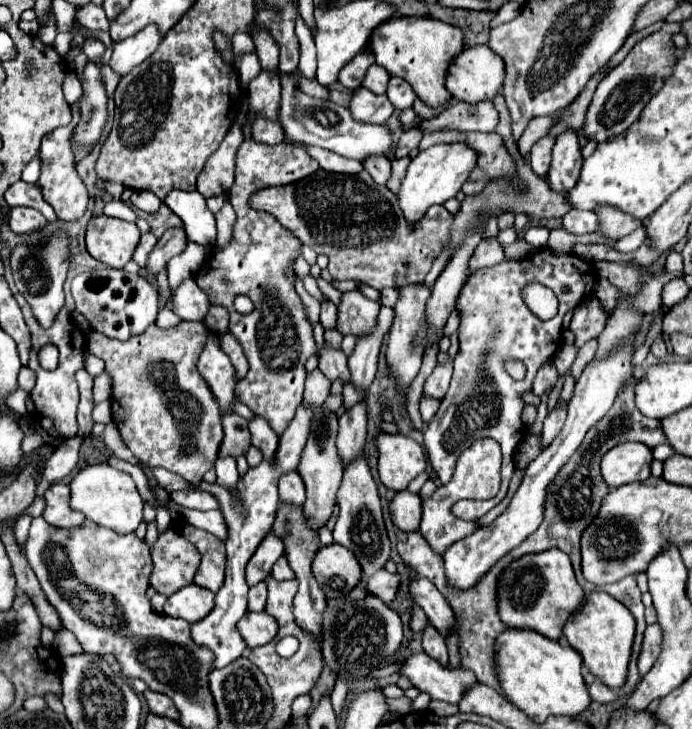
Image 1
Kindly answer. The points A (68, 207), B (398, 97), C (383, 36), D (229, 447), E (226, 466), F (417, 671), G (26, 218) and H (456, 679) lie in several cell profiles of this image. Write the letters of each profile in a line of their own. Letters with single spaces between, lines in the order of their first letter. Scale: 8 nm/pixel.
A
B
C
D
E
F H
G

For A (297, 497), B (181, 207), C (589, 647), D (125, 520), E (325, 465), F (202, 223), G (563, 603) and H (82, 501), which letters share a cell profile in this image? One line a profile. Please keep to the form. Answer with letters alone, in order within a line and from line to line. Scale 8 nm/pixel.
A
B F
C
D H
E
G

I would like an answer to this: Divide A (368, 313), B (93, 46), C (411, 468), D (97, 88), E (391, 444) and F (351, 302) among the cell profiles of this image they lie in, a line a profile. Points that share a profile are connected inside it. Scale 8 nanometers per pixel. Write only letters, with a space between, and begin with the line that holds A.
A F
B
C E
D

